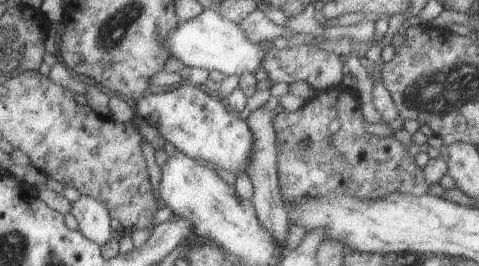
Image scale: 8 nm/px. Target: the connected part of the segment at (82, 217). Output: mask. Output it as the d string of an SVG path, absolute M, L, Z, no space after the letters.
M82 195L72 203L70 212L77 220L80 232L89 238L89 241L97 242L101 247L112 239L111 211L96 198Z

